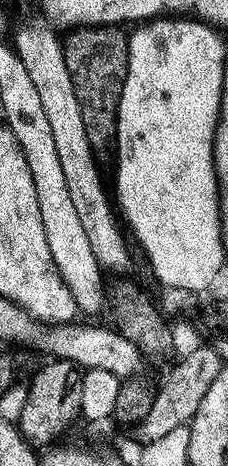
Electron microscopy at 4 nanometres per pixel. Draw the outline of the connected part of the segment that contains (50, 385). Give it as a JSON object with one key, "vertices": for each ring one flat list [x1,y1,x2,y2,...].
{"vertices":[[52,358,36,373,27,387,23,408,19,411,17,426,19,434,36,448,43,449,46,443,57,438,76,418,80,418,81,381,83,371,72,360]]}

